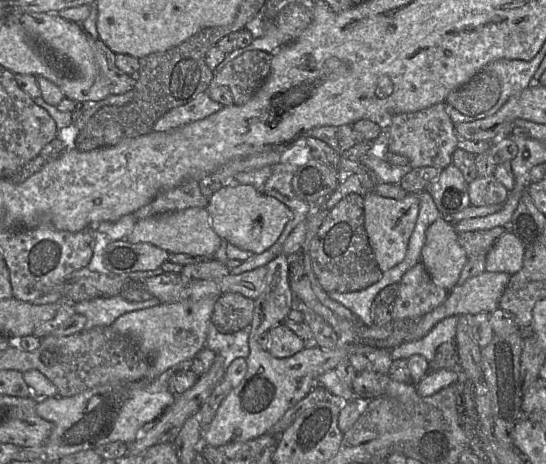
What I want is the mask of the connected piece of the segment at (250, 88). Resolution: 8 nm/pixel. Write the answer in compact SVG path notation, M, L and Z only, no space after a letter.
M248 51L216 72L210 87L223 86L230 90L234 104L248 102L263 85L271 71L273 55L264 51Z

